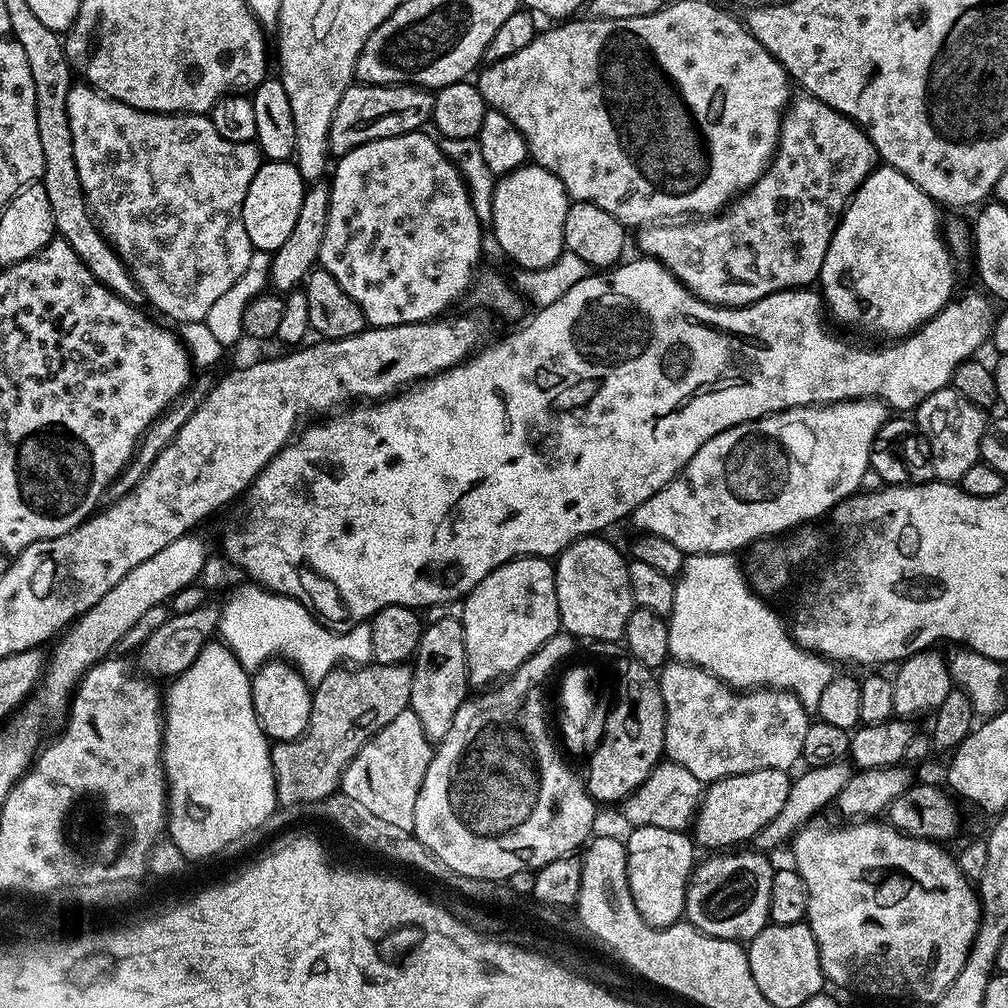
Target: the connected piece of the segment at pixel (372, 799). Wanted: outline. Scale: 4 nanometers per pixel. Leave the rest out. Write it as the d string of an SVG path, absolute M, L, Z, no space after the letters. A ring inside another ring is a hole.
M409 706L398 714L398 718L394 718L394 722L372 733L370 739L364 741L362 750L344 768L339 791L366 806L366 810L382 818L382 822L411 830L414 826L414 806L433 753L433 741L426 738L426 730L422 730L418 714L414 714Z

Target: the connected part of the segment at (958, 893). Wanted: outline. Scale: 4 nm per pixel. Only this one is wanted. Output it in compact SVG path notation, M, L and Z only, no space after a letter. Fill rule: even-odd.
M813 822L807 828L801 828L791 841L792 856L796 873L806 882L808 891L808 929L820 947L820 965L824 971L825 981L829 985L837 984L848 992L857 992L860 996L869 996L872 1000L909 1000L912 1004L935 1005L946 994L946 990L958 978L962 966L968 961L976 931L980 929L980 898L959 868L953 853L943 852L939 843L931 840L919 840L900 832L887 822L852 822L849 828L823 828L820 822Z

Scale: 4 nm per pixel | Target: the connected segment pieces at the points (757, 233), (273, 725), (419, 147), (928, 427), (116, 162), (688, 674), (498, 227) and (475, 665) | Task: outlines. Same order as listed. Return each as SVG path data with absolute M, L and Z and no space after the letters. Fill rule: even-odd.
M807 94L798 96L791 101L785 111L784 121L780 123L778 151L782 153L782 158L773 156L772 164L762 179L743 193L731 207L711 218L700 218L695 222L657 222L641 231L644 232L640 236L640 248L644 251L641 253L671 270L697 298L707 304L715 304L717 308L747 308L772 294L815 285L820 279L826 250L840 225L848 201L872 169L877 167L876 148L856 123L848 116L838 114L821 100ZM788 156L806 156L808 192L804 186L804 176L794 168L794 164L790 164Z
M272 658L251 677L254 714L265 736L272 742L291 742L300 739L308 729L312 713L313 689L304 681L301 669L280 658Z
M427 131L407 132L394 138L382 138L374 142L366 142L354 150L350 150L346 155L339 157L335 161L334 171L331 173L330 187L330 214L326 222L326 234L322 234L322 246L320 247L319 267L325 268L358 302L362 310L365 321L371 327L385 328L386 326L402 326L403 324L422 324L445 315L444 312L455 300L460 300L464 296L464 291L472 284L472 275L476 272L476 267L480 264L480 247L484 240L480 237L480 216L476 213L476 208L472 205L472 196L468 193L468 188L464 185L464 180L460 177L460 172L444 157L444 152L427 136Z
M954 387L938 390L920 403L915 409L914 419L920 432L928 440L928 449L932 455L931 471L936 471L935 479L940 482L958 482L970 466L980 460L980 443L986 429L985 409L968 401Z
M87 82L73 83L66 99L66 114L69 115L70 132L73 134L74 161L77 162L78 176L81 180L81 188L84 191L88 207L91 209L91 213L95 217L95 221L99 225L101 232L107 237L108 242L113 246L113 248L115 248L116 253L122 258L124 265L132 271L132 276L144 292L145 301L147 301L149 305L152 303L162 315L169 316L170 319L176 320L175 322L194 323L196 321L207 321L208 315L210 314L210 306L213 306L214 302L216 302L222 294L235 289L237 285L239 285L240 279L244 274L246 274L247 267L250 264L251 254L254 249L250 242L250 238L246 234L246 226L244 225L244 219L242 218L242 206L244 205L244 199L246 198L246 190L250 190L250 182L254 182L254 174L258 169L260 169L262 163L262 153L260 149L252 142L247 144L235 144L226 138L222 138L222 134L218 134L218 130L213 126L211 119L209 119L207 115L177 114L175 116L166 116L162 112L143 112L134 106L126 106L114 98L102 95L97 88L93 88L92 85Z
M669 662L659 669L658 679L660 689L662 690L662 702L666 710L666 738L664 739L664 750L667 759L673 764L682 766L686 770L690 770L690 774L694 774L694 778L698 778L701 782L715 782L717 780L729 780L731 776L742 776L757 772L758 770L766 770L767 768L783 768L791 769L791 764L795 760L799 761L804 754L804 743L806 742L806 730L810 723L808 712L804 709L804 704L798 697L792 693L792 690L748 690L743 694L737 695L735 691L717 676L711 676L706 670L694 668L691 664L681 664L679 662Z
M535 162L525 163L515 171L499 177L495 183L496 189L492 192L492 232L496 235L497 246L513 260L513 265L530 269L550 266L566 251L564 227L570 205L568 191L564 189L558 177Z
M517 556L509 564L498 566L493 572L486 574L486 578L482 578L482 582L478 582L478 586L474 586L472 592L463 597L463 604L462 623L468 663L468 683L476 690L487 689L517 672L545 642L561 631L556 569L553 561L543 556Z

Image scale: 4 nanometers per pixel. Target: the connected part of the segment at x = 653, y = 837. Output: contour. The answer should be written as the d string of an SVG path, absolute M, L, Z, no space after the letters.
M642 826L632 828L626 836L628 846L628 885L632 891L634 904L638 906L638 912L642 914L644 921L651 928L669 928L677 923L685 915L686 905L690 899L690 879L692 863L696 860L697 845L693 837L687 831L675 832L674 830L662 830L658 826Z

